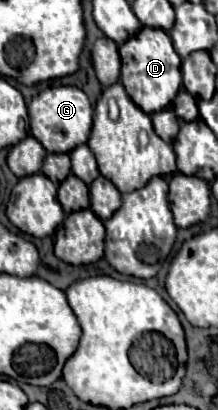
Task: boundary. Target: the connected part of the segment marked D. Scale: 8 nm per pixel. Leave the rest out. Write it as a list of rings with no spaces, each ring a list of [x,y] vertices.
[[[142,28],[134,38],[126,40],[120,46],[122,56],[122,84],[134,104],[146,110],[146,114],[154,114],[164,110],[172,104],[176,94],[182,88],[182,74],[180,74],[180,58],[170,42],[170,36],[160,28]]]

